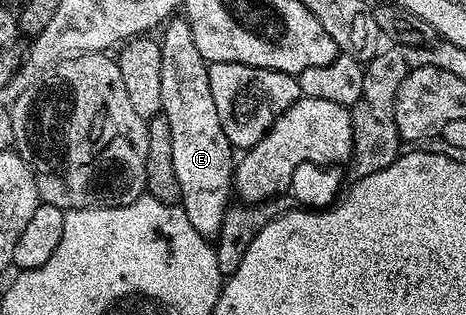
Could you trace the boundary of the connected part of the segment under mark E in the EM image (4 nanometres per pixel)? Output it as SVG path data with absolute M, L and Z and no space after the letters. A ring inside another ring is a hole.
M171 17L161 31L160 101L168 129L172 129L172 166L176 169L176 181L180 181L180 205L184 213L188 213L188 221L192 221L196 233L214 237L232 201L229 197L232 196L236 155L228 137L224 137L220 117L216 114L212 85L208 85L210 69L206 59L200 57L200 49L196 49L190 22L184 17Z

